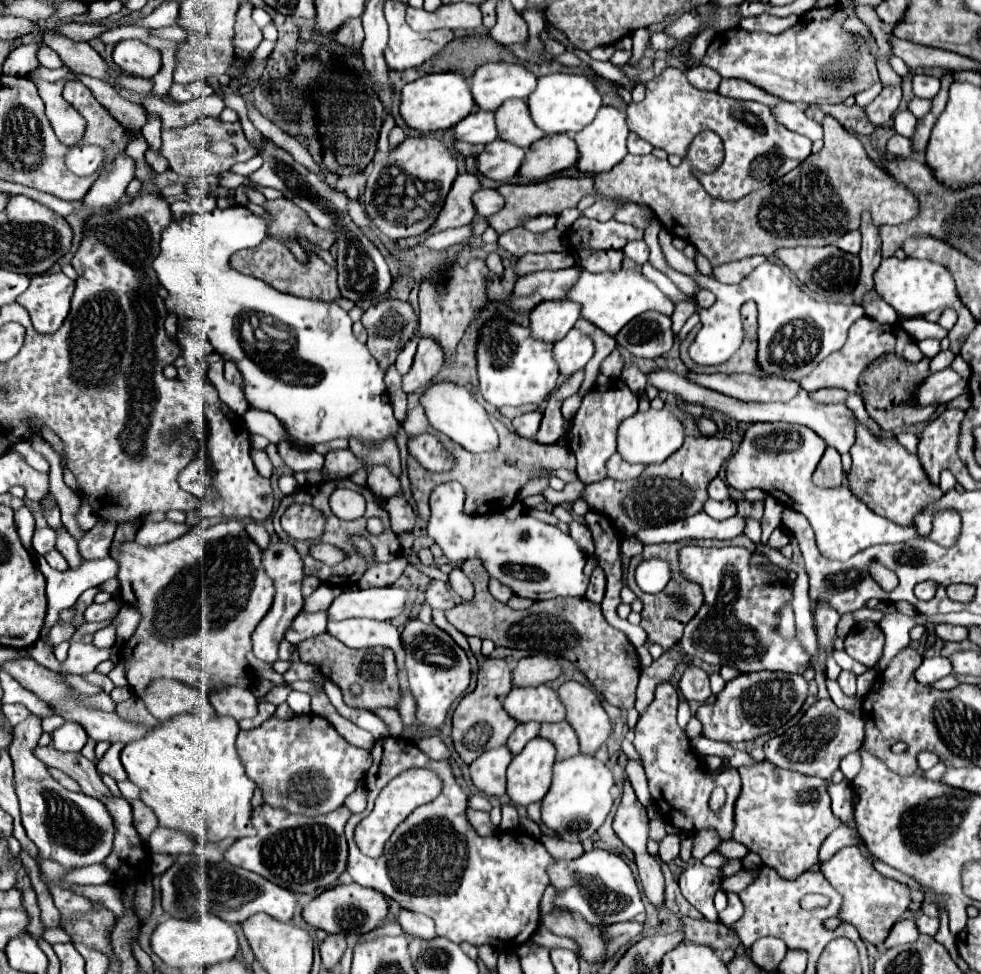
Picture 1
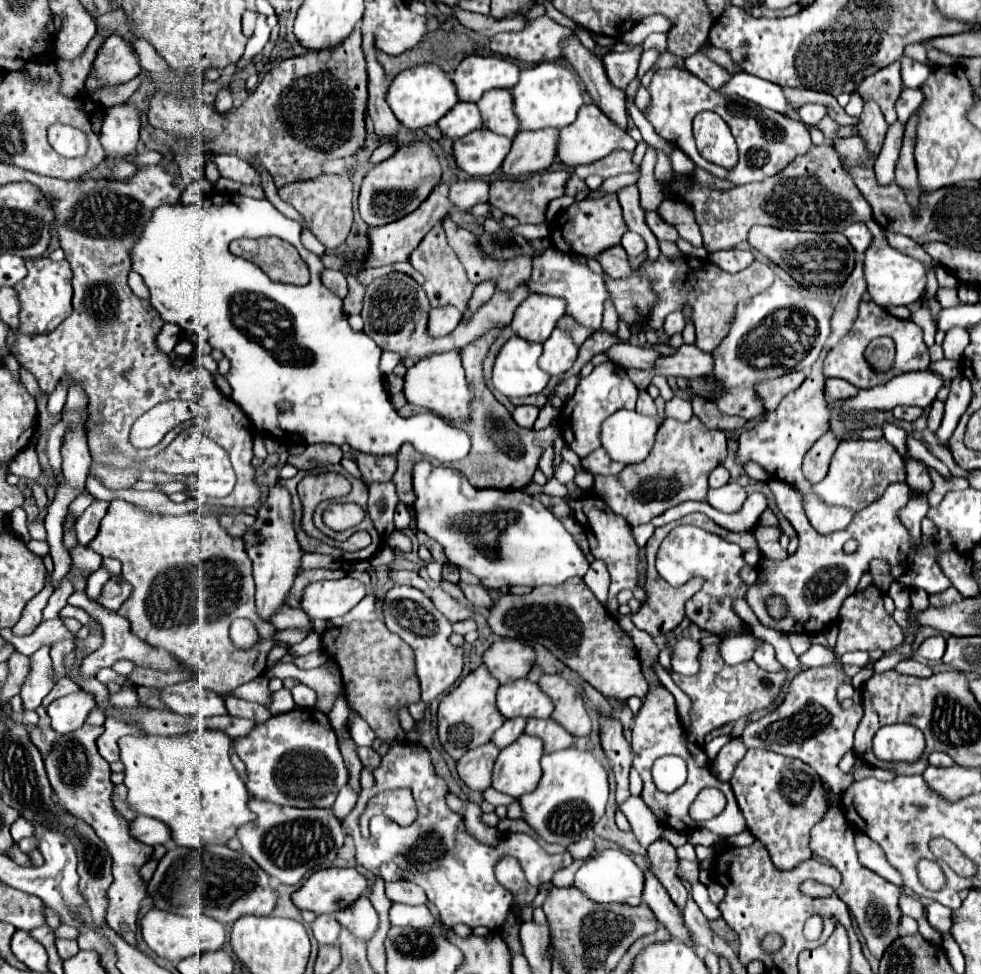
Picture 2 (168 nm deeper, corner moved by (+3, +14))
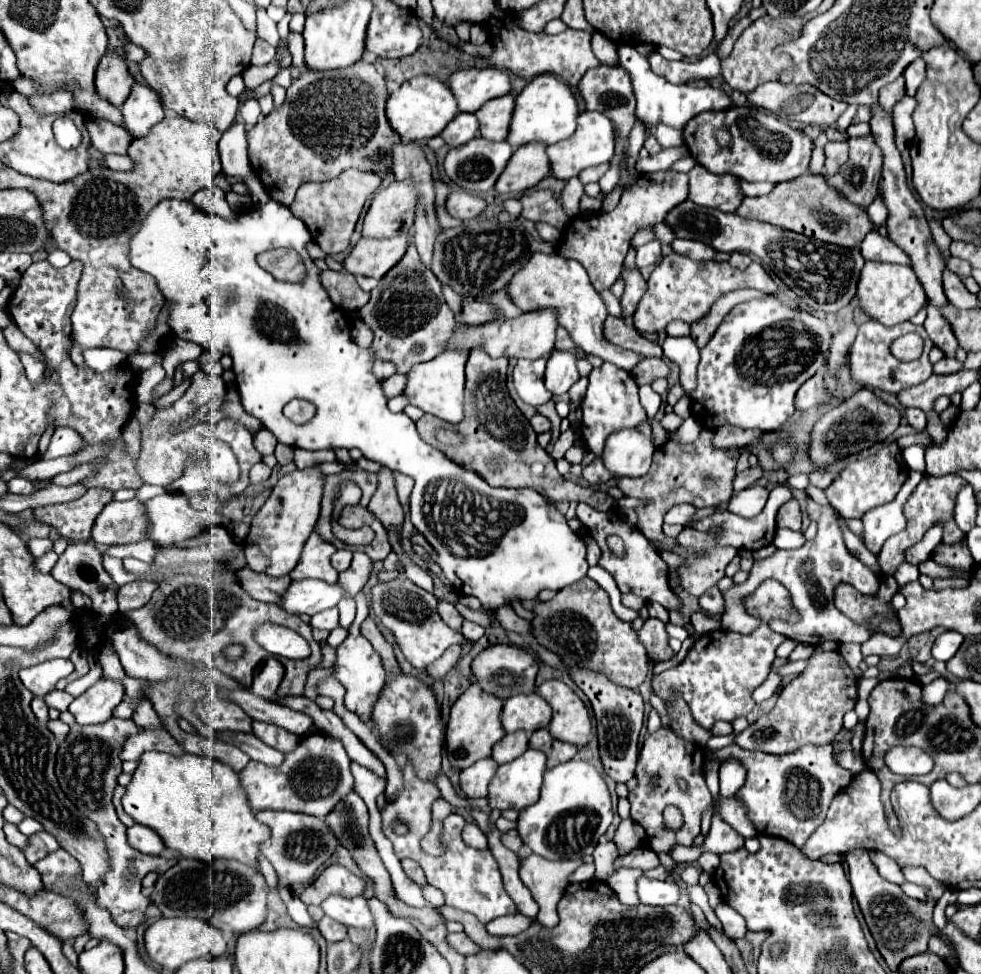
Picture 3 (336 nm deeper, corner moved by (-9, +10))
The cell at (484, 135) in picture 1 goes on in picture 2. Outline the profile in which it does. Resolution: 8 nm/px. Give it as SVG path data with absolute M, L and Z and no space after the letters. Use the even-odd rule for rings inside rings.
M458 102L458 106L454 106L440 122L438 128L442 130L444 136L456 140L462 138L466 134L470 134L472 130L482 126L482 116L476 104L470 102Z

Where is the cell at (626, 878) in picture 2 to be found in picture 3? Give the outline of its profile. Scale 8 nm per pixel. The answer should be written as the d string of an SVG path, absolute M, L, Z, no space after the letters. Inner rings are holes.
M646 876L638 878L638 896L642 904L650 906L668 906L676 904L680 898L680 888L674 882L650 880Z

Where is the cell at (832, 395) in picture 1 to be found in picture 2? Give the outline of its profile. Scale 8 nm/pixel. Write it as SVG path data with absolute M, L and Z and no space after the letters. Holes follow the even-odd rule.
M826 380L826 396L830 396L830 400L848 400L854 398L856 394L856 386L852 386L846 380Z

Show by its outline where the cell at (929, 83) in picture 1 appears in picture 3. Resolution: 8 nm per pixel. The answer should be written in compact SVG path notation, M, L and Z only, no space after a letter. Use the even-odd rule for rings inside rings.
M922 58L914 60L906 70L904 70L904 78L906 78L906 94L908 96L916 96L918 86L926 80L926 62Z

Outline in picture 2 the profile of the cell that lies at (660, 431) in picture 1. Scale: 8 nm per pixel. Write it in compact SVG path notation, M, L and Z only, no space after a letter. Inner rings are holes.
M618 410L602 422L602 448L616 462L630 466L642 462L654 446L658 424L636 410Z

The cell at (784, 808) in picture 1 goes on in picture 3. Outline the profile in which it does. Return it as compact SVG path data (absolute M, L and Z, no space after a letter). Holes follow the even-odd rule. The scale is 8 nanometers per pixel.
M802 746L784 756L738 750L736 758L748 768L746 784L736 796L742 798L756 830L784 838L798 848L802 848L810 834L824 822L834 794L838 794L842 786L848 786L854 776L850 770L834 764L832 746Z

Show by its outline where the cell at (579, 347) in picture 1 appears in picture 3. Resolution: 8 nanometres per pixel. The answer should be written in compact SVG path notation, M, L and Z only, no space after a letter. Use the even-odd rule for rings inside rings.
M554 350L548 358L546 364L546 388L554 394L554 396L562 396L570 390L570 386L580 378L578 368L576 368L576 360L578 356L572 352L562 352L562 350Z

